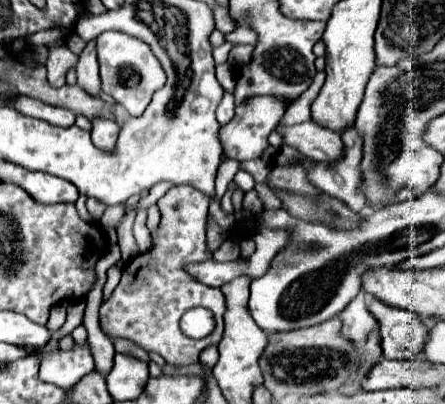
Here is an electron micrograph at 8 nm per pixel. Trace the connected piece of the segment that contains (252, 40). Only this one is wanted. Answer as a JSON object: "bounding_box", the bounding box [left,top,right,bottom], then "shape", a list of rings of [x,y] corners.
{"bounding_box":[226,27,258,45],"shape":[[[238,27],[236,31],[232,31],[230,35],[226,35],[226,41],[232,41],[232,43],[250,43],[250,45],[256,45],[258,37],[256,33],[250,29],[250,27]]]}

